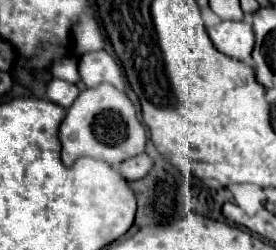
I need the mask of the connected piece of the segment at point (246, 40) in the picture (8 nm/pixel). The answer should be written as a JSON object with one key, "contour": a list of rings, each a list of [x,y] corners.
{"contour":[[[220,21],[208,29],[208,35],[222,53],[240,61],[250,59],[254,33],[248,21]]]}

